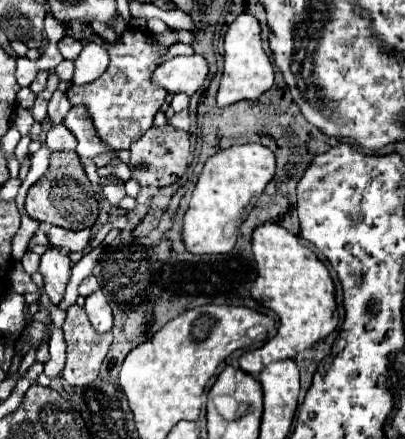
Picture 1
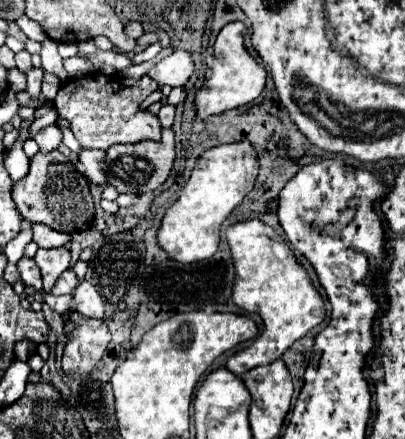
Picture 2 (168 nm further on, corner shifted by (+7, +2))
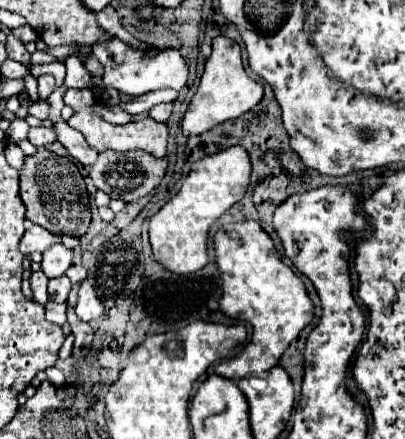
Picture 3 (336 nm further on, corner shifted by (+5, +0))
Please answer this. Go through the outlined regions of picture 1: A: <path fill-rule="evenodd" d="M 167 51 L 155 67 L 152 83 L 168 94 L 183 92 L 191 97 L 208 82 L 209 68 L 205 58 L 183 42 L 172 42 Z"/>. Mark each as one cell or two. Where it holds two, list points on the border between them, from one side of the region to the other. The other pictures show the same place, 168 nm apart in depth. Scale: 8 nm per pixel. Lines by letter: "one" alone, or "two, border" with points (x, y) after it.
A: two, border (194, 53), (191, 55), (177, 54), (158, 65)

